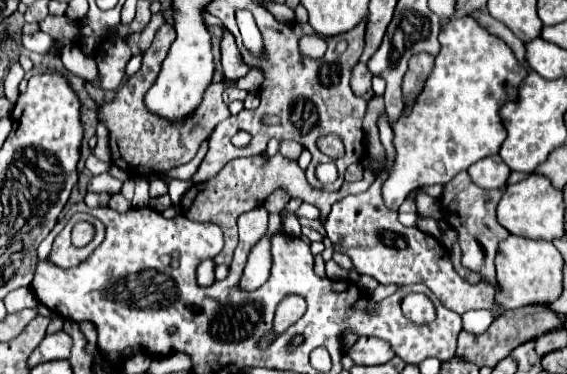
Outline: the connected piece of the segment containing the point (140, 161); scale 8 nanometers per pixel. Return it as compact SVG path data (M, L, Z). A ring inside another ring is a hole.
M161 25L155 33L155 39L153 39L151 47L143 53L141 69L131 79L127 79L115 91L115 97L111 101L105 101L97 111L99 121L103 121L105 127L109 129L111 163L117 165L119 169L127 171L129 175L149 177L153 173L163 173L163 171L169 171L169 169L175 169L179 165L189 163L195 157L201 141L205 141L211 135L211 131L215 129L215 125L219 121L229 117L229 109L221 99L221 95L225 91L223 81L221 83L211 83L205 89L197 111L191 117L187 117L185 121L167 121L167 119L147 111L145 93L155 83L155 79L159 75L159 69L161 69L161 63L167 57L169 47L173 43L173 37L175 37L173 25Z

